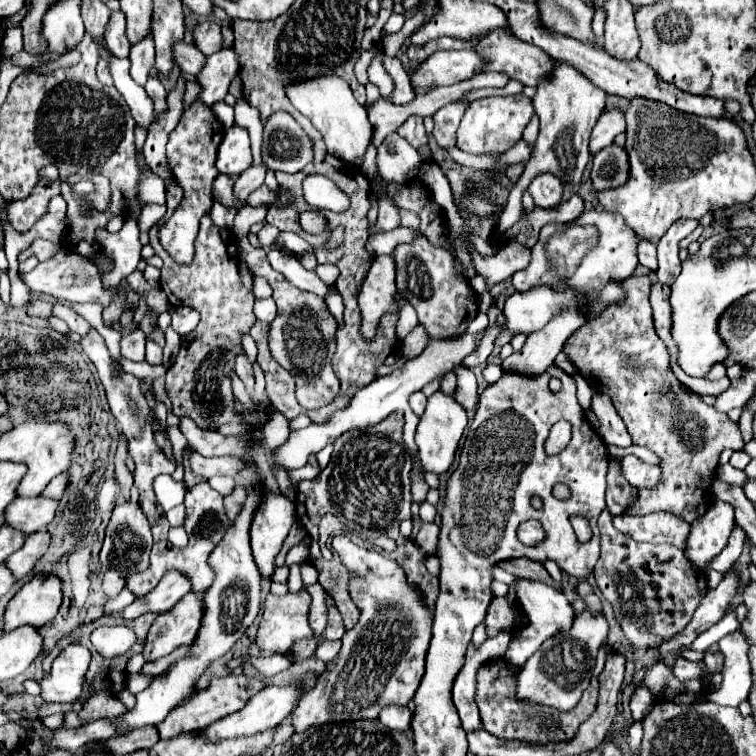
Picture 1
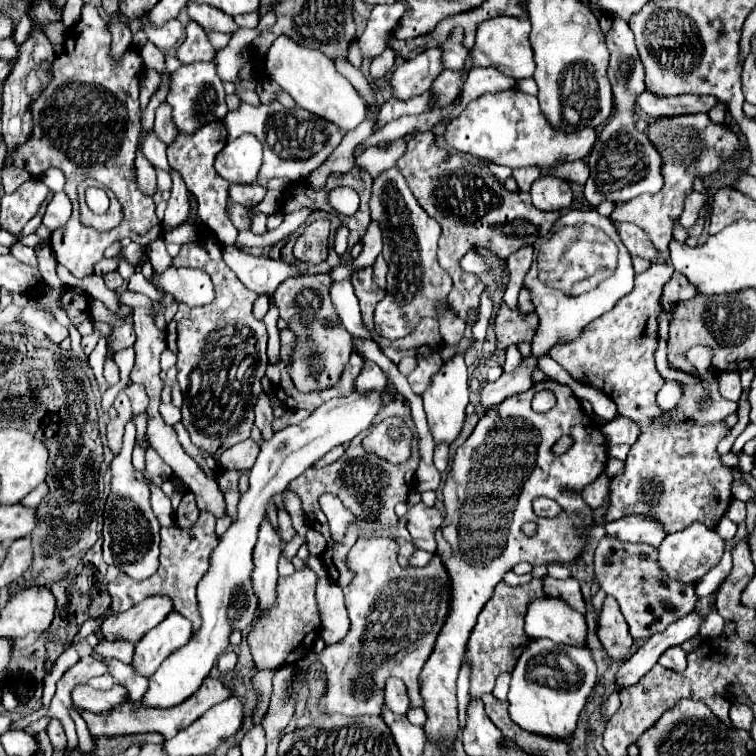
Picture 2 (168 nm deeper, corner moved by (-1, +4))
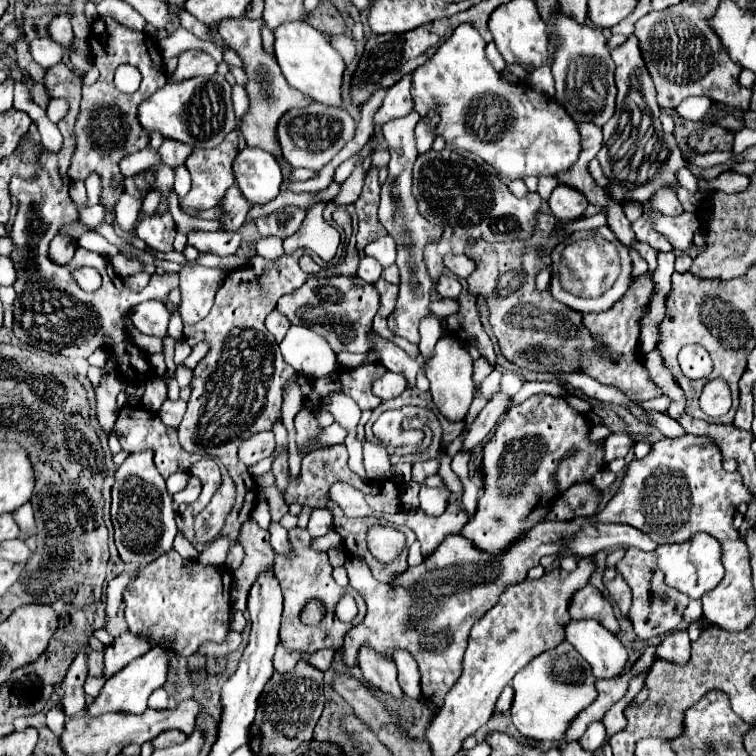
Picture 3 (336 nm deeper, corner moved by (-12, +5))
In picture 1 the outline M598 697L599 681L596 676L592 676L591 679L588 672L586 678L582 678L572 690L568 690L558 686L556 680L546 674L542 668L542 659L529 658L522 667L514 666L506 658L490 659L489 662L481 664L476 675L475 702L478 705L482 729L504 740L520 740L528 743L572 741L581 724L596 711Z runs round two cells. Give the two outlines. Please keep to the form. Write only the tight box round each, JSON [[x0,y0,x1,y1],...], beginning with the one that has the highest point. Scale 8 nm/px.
[[475,658,599,743],[517,658,590,711]]

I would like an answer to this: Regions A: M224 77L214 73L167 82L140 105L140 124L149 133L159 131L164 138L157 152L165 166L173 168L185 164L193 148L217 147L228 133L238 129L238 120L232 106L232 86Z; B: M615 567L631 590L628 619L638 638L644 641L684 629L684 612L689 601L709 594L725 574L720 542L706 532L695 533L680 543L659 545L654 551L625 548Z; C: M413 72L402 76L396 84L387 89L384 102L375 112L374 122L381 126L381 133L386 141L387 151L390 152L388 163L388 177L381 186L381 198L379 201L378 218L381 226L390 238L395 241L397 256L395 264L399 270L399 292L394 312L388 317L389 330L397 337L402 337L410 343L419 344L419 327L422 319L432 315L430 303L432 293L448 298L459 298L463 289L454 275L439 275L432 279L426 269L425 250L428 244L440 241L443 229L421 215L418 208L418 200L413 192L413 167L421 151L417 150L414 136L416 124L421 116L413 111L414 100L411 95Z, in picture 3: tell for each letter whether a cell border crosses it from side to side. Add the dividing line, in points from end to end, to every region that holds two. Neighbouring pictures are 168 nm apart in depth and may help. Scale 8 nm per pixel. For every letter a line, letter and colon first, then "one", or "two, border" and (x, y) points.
A: two, border (164, 138), (176, 138), (192, 148)
B: two, border (656, 550), (657, 566), (662, 571), (664, 580), (670, 586), (687, 594), (690, 599)
C: two, border (412, 111), (392, 118), (381, 126)

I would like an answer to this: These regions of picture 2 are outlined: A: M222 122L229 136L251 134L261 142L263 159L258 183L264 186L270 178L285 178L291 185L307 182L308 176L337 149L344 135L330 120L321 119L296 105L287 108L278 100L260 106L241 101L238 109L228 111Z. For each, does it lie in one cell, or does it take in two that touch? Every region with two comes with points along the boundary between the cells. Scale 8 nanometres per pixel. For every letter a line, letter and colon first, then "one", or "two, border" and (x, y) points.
A: one

